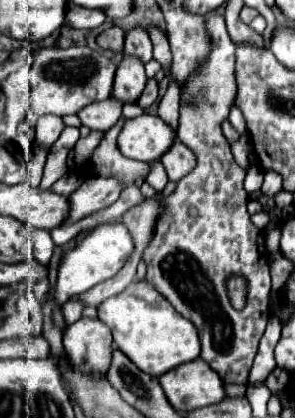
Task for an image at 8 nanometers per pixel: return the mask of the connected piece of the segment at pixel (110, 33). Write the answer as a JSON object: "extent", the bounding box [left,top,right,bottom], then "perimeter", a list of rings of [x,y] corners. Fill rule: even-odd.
{"extent":[98,25,126,51],"perimeter":[[[112,25],[110,29],[106,29],[106,31],[98,37],[98,45],[104,47],[104,49],[122,51],[122,49],[124,49],[124,35],[126,35],[126,29],[124,29],[124,27]]]}

